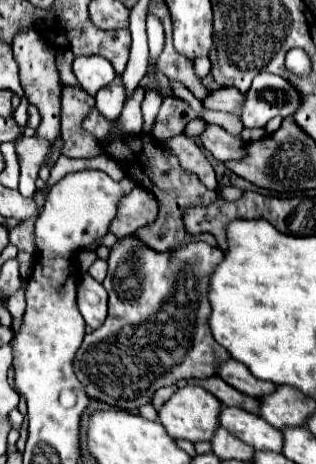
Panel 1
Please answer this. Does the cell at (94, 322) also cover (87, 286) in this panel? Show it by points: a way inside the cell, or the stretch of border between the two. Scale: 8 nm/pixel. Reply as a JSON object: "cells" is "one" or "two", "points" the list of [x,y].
{"cells":"one","points":[[84,305]]}

